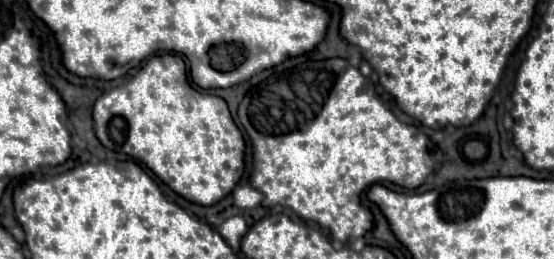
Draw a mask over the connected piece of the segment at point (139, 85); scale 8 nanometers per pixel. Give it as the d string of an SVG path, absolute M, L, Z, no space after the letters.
M170 53L148 59L128 85L118 87L115 80L102 81L108 83L103 89L112 91L94 103L94 131L106 149L122 151L142 161L174 193L198 205L214 205L238 183L244 171L246 145L226 101L200 93L186 81L182 57Z

